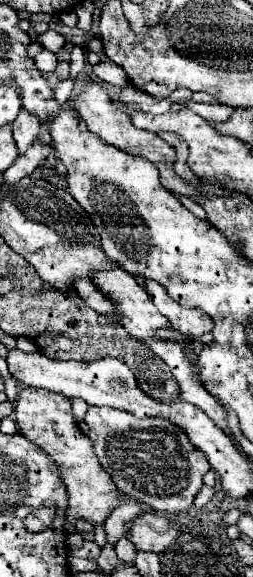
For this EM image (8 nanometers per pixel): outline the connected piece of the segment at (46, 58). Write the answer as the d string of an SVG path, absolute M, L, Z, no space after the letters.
M43 50L41 54L35 56L35 64L37 64L37 68L39 68L41 72L55 72L55 68L57 68L57 58L55 58L53 52Z

